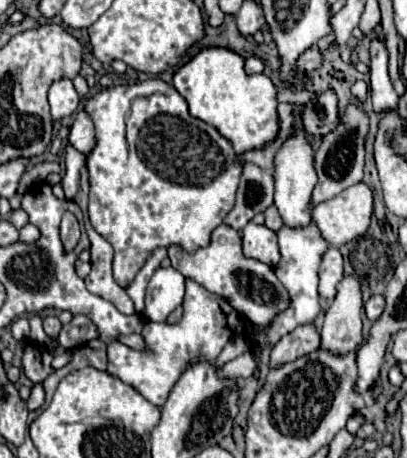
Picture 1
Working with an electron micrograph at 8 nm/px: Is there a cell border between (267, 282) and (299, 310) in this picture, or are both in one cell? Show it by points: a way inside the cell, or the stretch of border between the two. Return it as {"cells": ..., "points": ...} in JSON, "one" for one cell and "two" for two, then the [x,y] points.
{"cells":"two","points":[[265,333],[268,327],[271,327],[276,315],[284,312],[291,305],[291,297],[285,286],[277,278],[274,267]]}

